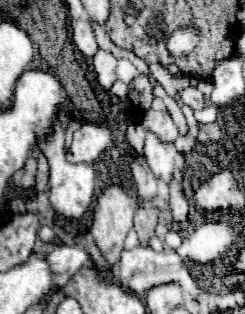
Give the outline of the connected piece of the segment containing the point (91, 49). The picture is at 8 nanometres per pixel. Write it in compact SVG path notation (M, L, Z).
M77 21L72 28L72 40L76 44L76 48L86 56L86 58L92 58L94 52L98 50L98 44L96 44L96 38L94 38L94 32L90 28L88 21Z

